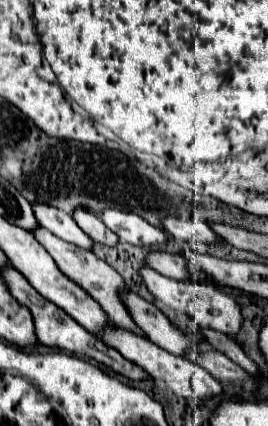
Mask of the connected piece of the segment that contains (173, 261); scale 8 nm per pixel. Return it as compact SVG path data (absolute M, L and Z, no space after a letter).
M152 252L148 256L148 266L166 278L174 278L174 280L190 280L192 278L192 272L188 270L188 262L180 254Z

